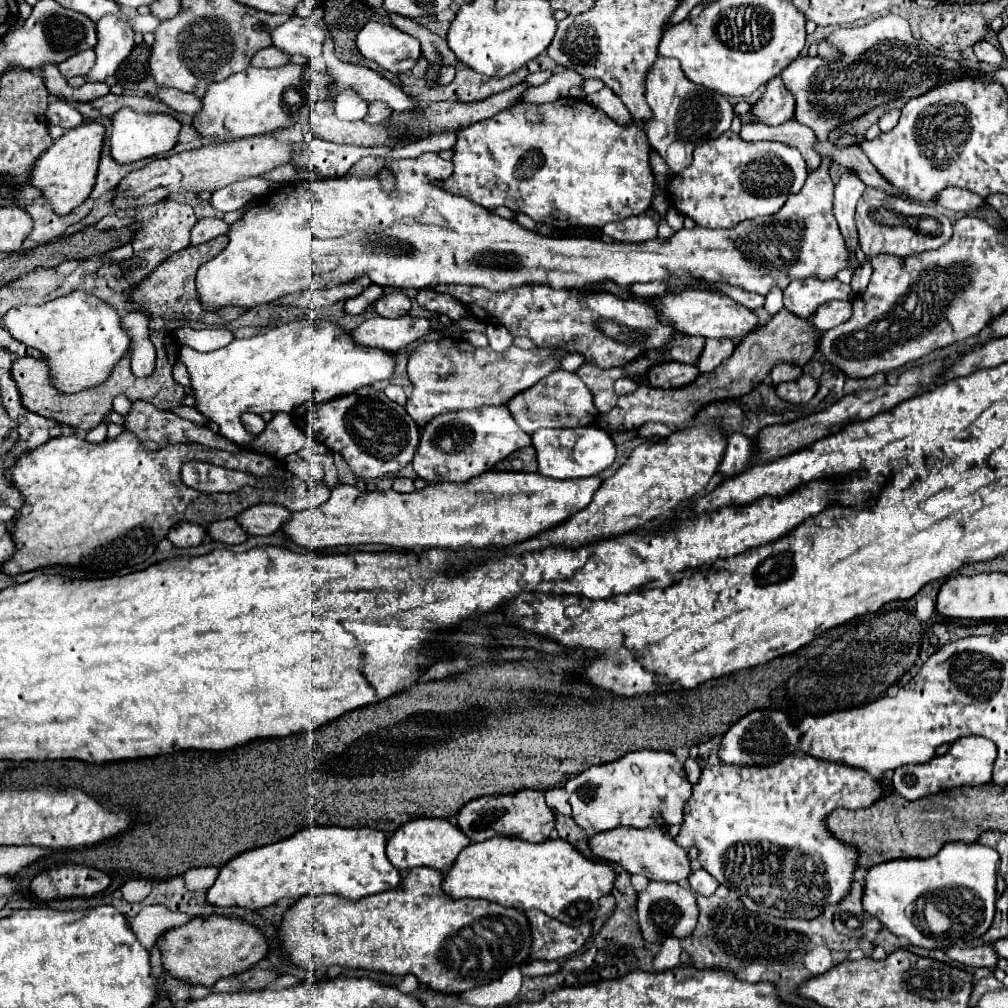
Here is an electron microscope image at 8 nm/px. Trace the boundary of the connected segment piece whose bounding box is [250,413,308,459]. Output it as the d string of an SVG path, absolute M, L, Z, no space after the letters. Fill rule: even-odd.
M276 413L250 449L266 453L274 459L284 459L290 453L298 453L306 439L308 437L292 423L288 413Z

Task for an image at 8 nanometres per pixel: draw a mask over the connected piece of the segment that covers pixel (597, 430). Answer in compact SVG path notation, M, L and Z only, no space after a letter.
M598 425L574 429L542 428L532 435L532 445L536 449L538 471L552 479L574 479L574 477L598 475L608 465L612 465L616 457L616 447L614 447L614 441L610 439L610 433Z

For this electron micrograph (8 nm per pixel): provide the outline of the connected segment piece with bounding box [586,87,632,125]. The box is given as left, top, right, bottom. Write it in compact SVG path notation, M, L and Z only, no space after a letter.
M608 87L600 89L600 91L594 93L594 95L588 95L586 101L588 101L590 105L602 109L608 117L612 117L612 119L614 119L616 123L620 123L620 125L632 123L632 117L630 117L630 113L628 113L628 109L624 107L624 103L622 103Z

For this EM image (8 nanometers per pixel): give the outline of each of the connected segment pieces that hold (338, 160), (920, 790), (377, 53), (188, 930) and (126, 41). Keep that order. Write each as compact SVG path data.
M304 135L304 141L310 149L310 163L322 177L336 177L350 171L350 167L362 157L384 157L394 147L352 147L352 145L336 145L316 139L312 135Z
M962 737L950 745L950 749L922 765L902 765L894 771L892 785L908 801L916 801L924 795L934 795L960 785L984 785L992 781L992 763L996 759L996 745L984 737Z
M366 23L356 37L358 51L382 69L402 75L412 71L420 57L420 41L394 25Z
M224 915L194 917L190 923L168 929L158 947L162 951L162 965L174 977L192 981L194 985L214 985L222 977L248 971L268 953L268 941L260 927L254 927L242 919L230 919Z
M106 15L96 23L96 35L96 63L86 75L86 81L106 81L116 73L120 63L130 55L134 47L132 29L122 19L112 15Z

